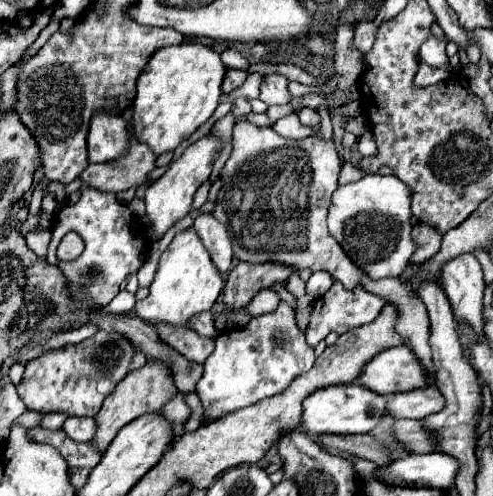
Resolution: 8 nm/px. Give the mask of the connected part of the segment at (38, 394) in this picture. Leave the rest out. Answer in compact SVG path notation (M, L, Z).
M99 330L81 344L47 352L29 362L21 382L17 384L17 394L25 402L27 410L35 410L39 414L63 412L67 416L95 416L105 396L109 396L127 376L133 356L135 348L125 336Z

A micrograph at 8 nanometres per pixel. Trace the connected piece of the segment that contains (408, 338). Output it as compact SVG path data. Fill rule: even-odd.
M239 120L233 128L231 144L233 152L219 172L223 186L211 214L227 224L235 258L251 264L277 262L293 270L325 270L347 290L355 290L361 284L385 302L393 302L393 306L399 308L397 332L417 356L427 374L427 384L435 386L435 364L429 350L429 316L421 298L417 298L409 282L403 282L401 278L373 280L363 274L327 232L327 210L343 166L333 140L313 136L289 140L279 136L273 128L259 128Z

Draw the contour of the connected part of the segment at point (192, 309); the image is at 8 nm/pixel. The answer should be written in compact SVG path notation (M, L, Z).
M193 228L179 232L167 246L159 260L155 280L149 286L149 296L135 304L135 314L151 324L171 324L177 328L191 328L191 318L211 310L223 290L223 278L211 262L209 252Z

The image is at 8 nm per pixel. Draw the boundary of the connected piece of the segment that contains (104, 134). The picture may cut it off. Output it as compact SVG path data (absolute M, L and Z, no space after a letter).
M99 112L89 130L89 162L115 162L129 150L129 130L121 116Z

